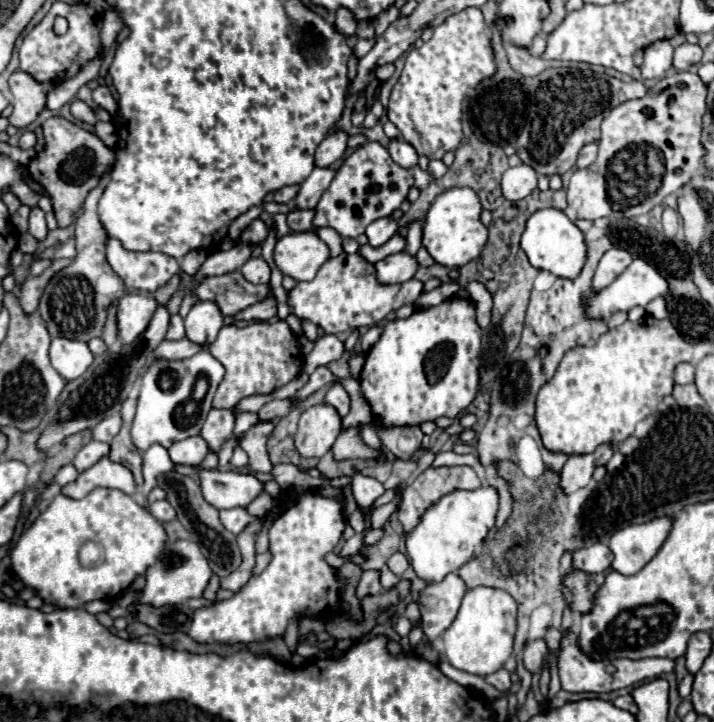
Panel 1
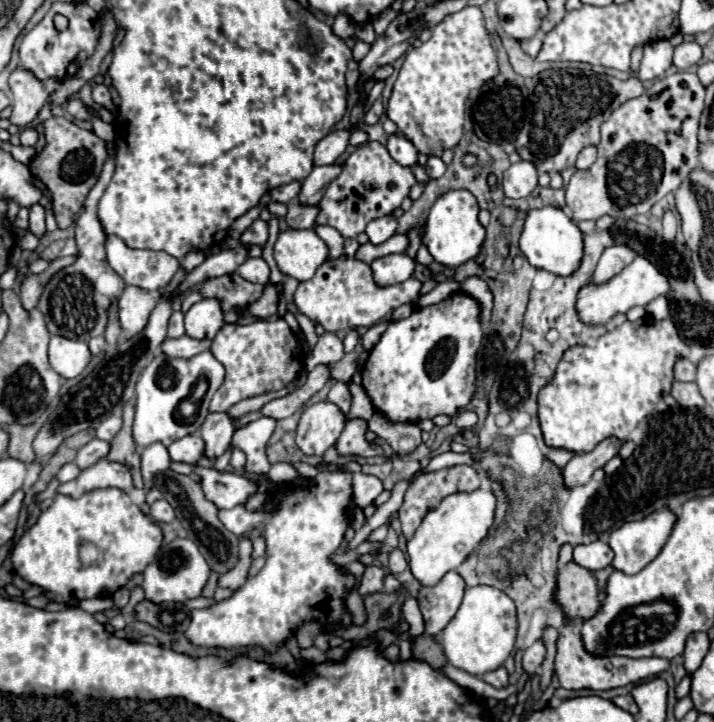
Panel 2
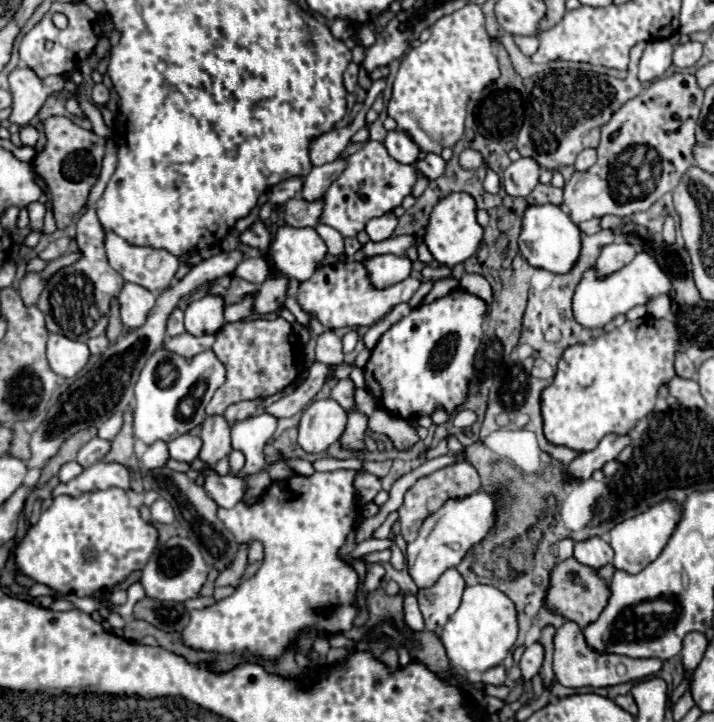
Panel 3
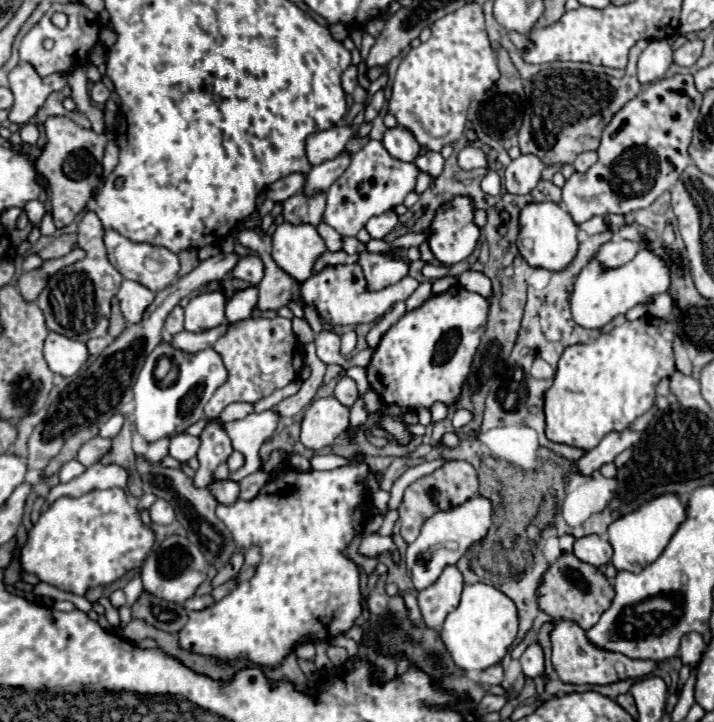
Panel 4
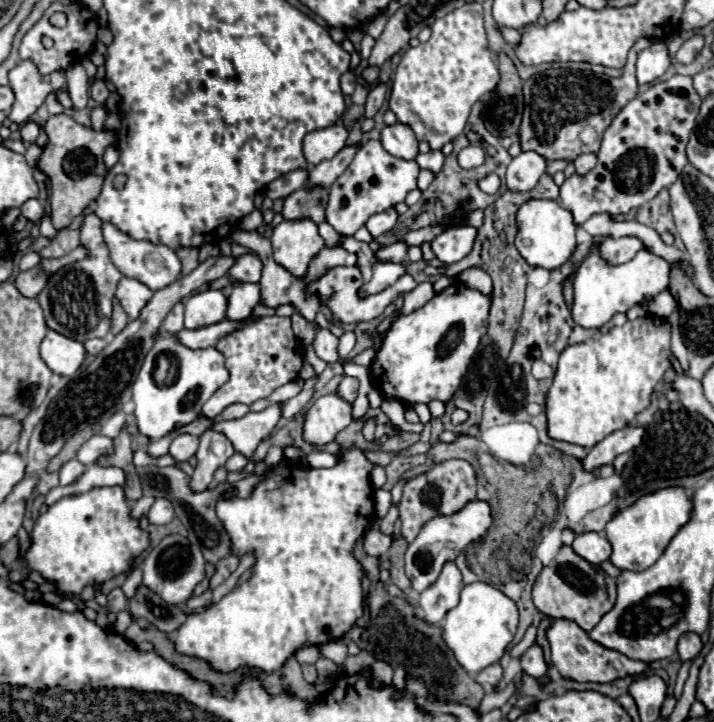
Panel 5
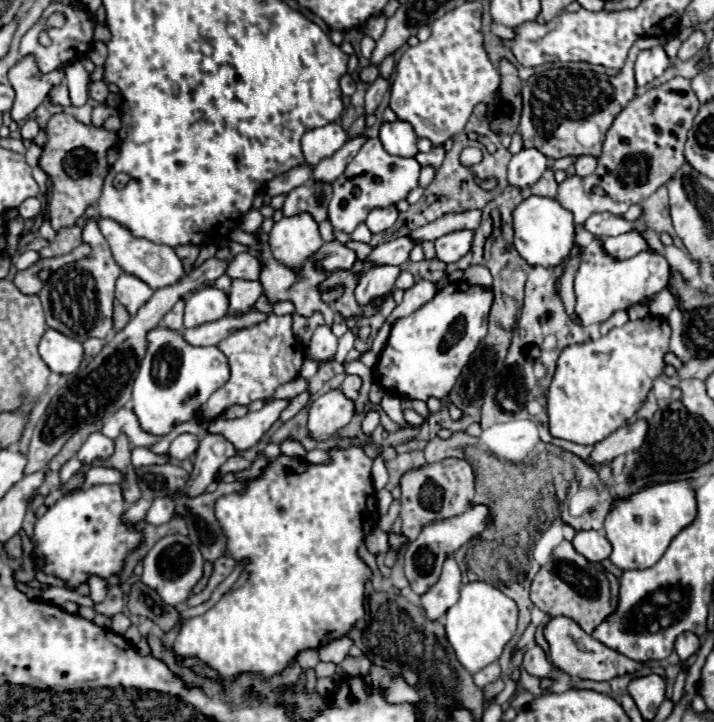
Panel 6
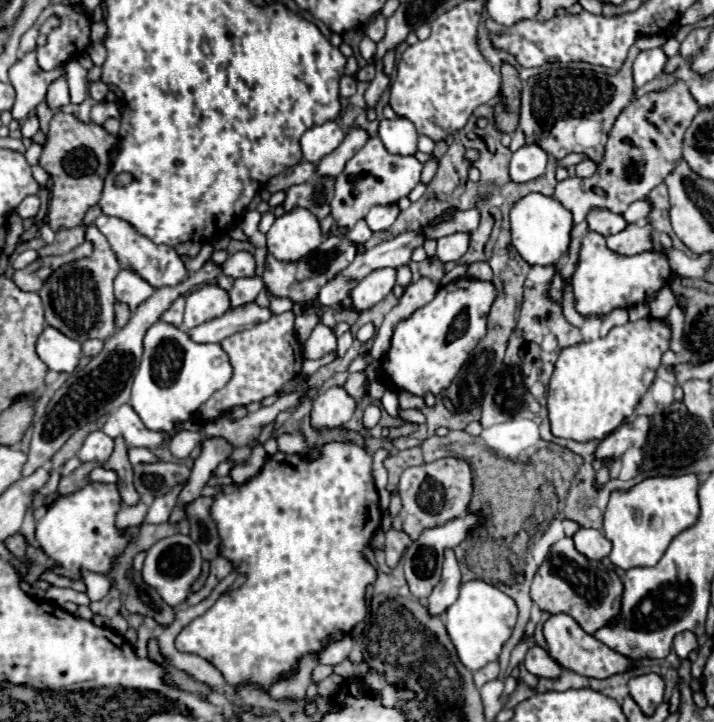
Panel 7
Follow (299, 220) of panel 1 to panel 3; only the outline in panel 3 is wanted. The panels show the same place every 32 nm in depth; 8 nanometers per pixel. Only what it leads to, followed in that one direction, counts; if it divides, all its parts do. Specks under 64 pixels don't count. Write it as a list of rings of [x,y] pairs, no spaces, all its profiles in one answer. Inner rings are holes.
[[[298,196],[288,200],[284,204],[284,220],[288,226],[294,228],[312,228],[318,224],[318,216],[322,212],[322,200],[316,200],[312,204],[308,204],[306,200],[300,200]]]

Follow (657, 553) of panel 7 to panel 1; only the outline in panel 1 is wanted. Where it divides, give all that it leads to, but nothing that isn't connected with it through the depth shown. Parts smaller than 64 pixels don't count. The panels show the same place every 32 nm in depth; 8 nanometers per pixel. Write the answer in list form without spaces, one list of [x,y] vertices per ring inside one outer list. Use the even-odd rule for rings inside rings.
[[[656,518],[648,524],[636,524],[614,532],[610,538],[610,550],[614,554],[612,568],[624,576],[636,574],[656,556],[668,532],[668,518]]]

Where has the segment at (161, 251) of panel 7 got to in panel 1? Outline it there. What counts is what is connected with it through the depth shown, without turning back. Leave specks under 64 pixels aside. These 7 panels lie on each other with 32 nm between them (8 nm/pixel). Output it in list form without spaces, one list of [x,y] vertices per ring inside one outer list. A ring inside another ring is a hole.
[[[112,238],[106,244],[106,258],[128,290],[154,294],[180,272],[180,266],[172,256],[164,256],[160,252],[128,252]]]

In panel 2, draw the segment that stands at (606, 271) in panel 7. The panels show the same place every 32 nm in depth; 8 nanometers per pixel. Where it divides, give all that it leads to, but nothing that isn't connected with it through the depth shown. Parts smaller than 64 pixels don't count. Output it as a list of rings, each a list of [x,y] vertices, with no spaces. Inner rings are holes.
[[[636,256],[634,262],[626,266],[620,274],[616,274],[608,284],[604,286],[588,284],[586,288],[582,288],[576,306],[580,312],[580,320],[584,320],[586,324],[606,324],[614,314],[628,312],[634,306],[646,306],[650,300],[668,294],[669,290],[670,284],[666,276],[648,258]]]

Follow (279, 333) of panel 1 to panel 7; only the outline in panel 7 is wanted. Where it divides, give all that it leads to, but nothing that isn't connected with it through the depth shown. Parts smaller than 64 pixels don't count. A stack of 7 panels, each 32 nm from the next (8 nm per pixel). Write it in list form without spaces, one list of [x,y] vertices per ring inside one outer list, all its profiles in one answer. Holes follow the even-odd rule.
[[[284,312],[280,316],[272,314],[268,322],[260,322],[250,330],[236,332],[222,340],[220,346],[230,358],[234,374],[230,382],[214,392],[208,402],[204,402],[198,410],[198,420],[214,420],[224,416],[234,406],[248,406],[250,402],[260,402],[272,394],[276,394],[286,382],[294,380],[302,368],[302,344],[294,334],[294,312]]]

